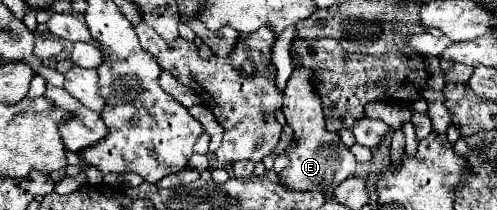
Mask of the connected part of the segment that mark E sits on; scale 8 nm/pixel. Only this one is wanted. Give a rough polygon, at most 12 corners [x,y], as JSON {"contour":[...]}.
{"contour":[[295,68],[283,114],[295,146],[281,182],[335,190],[357,160],[325,128],[307,72]]}

